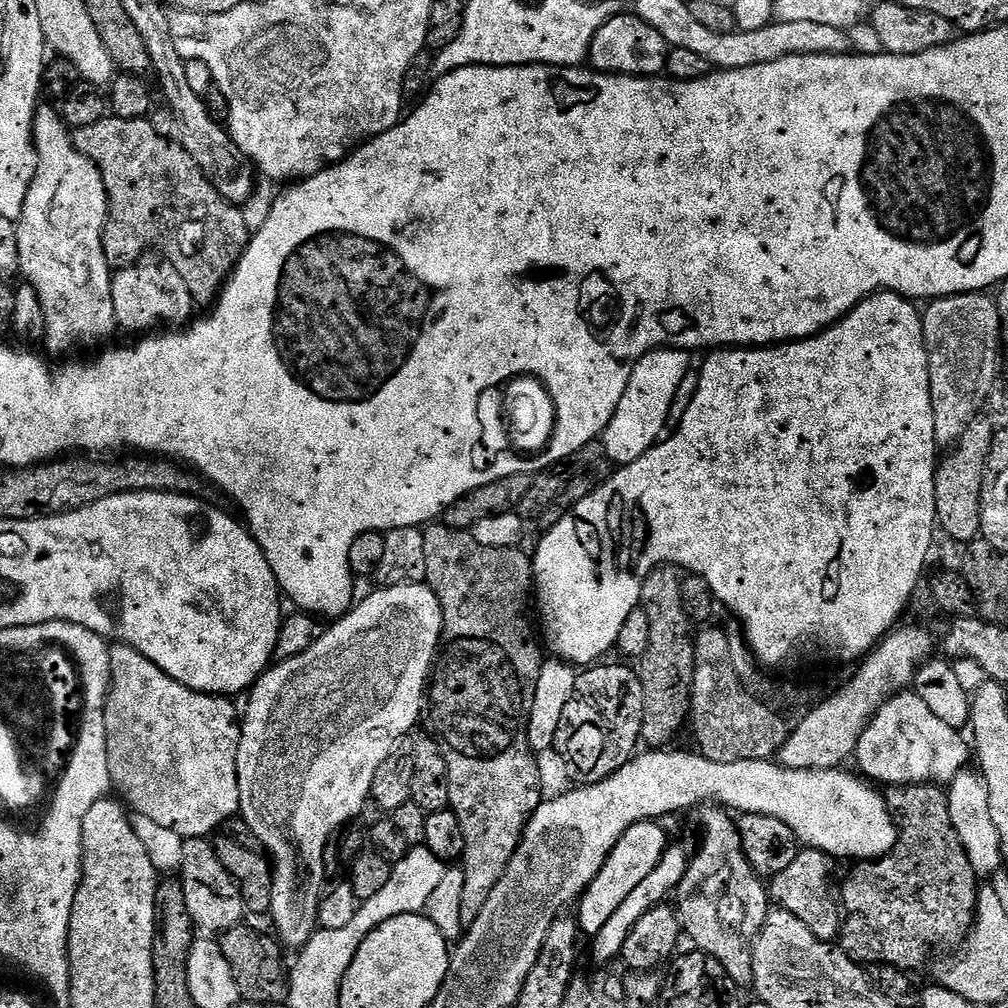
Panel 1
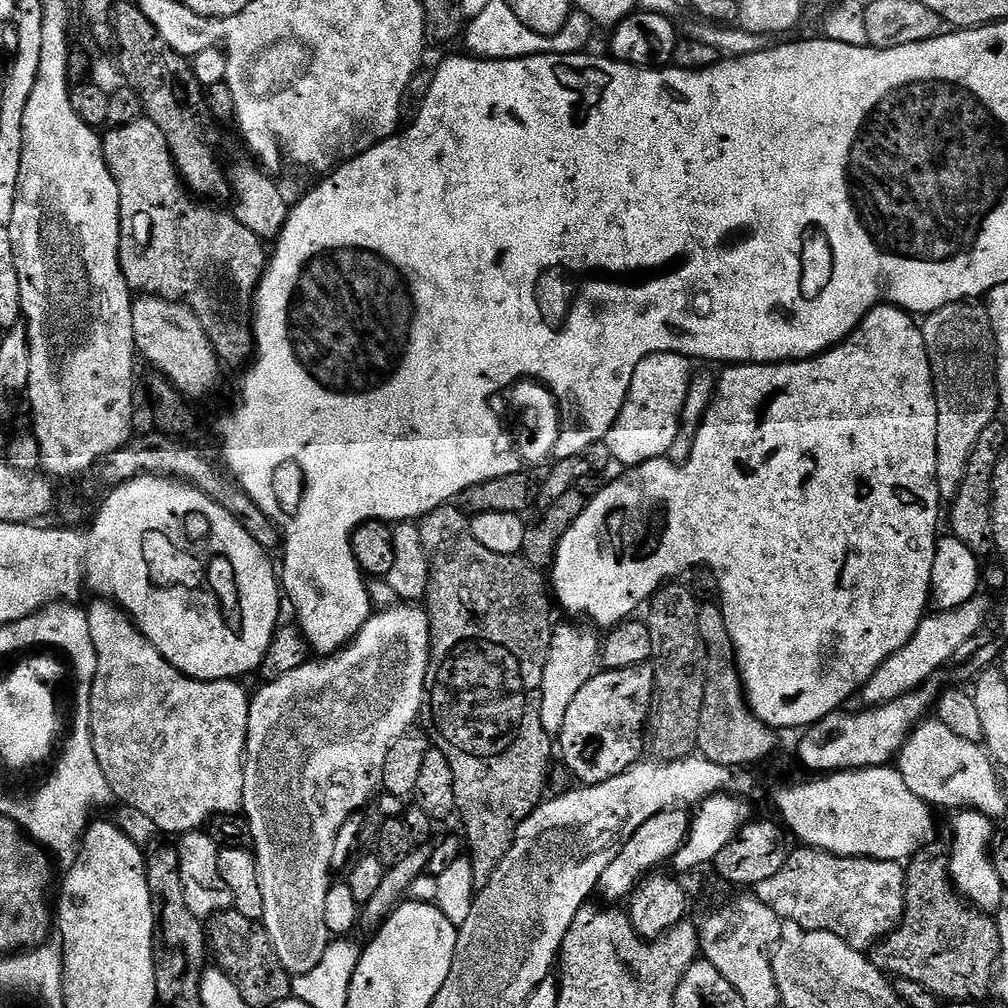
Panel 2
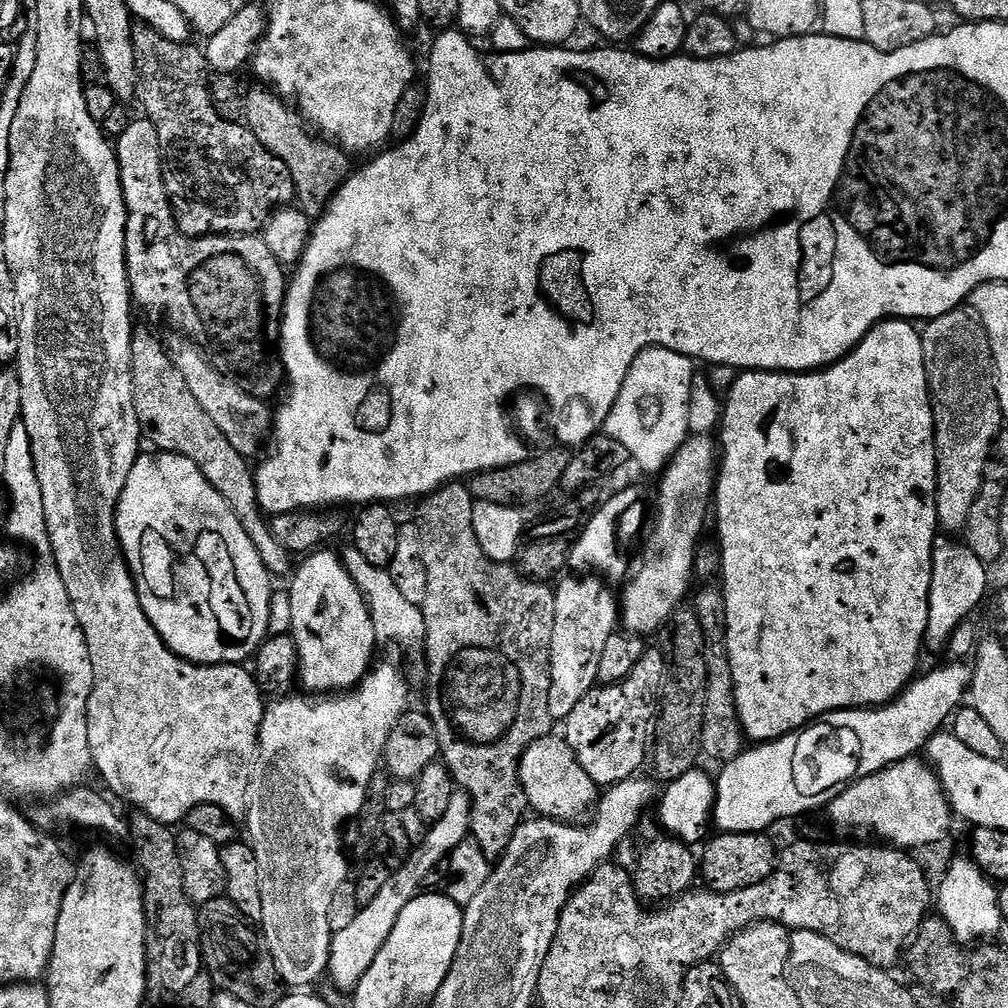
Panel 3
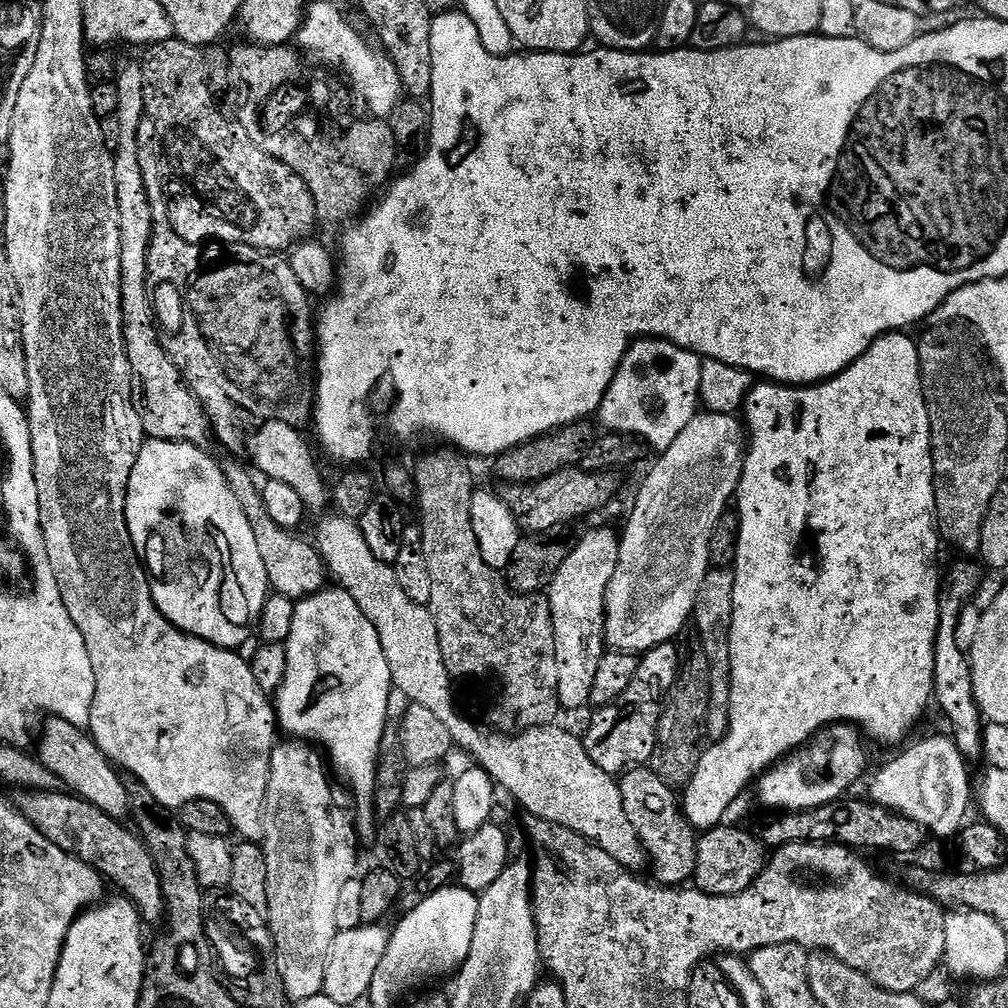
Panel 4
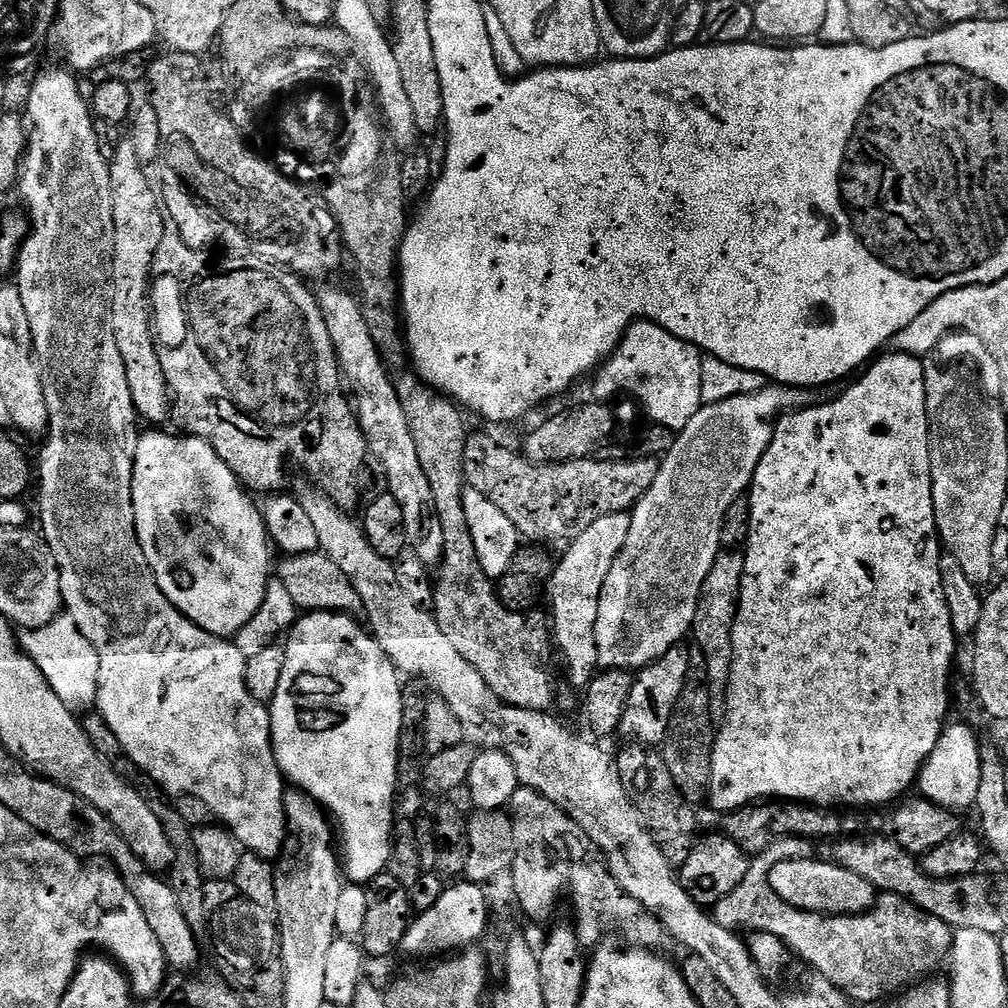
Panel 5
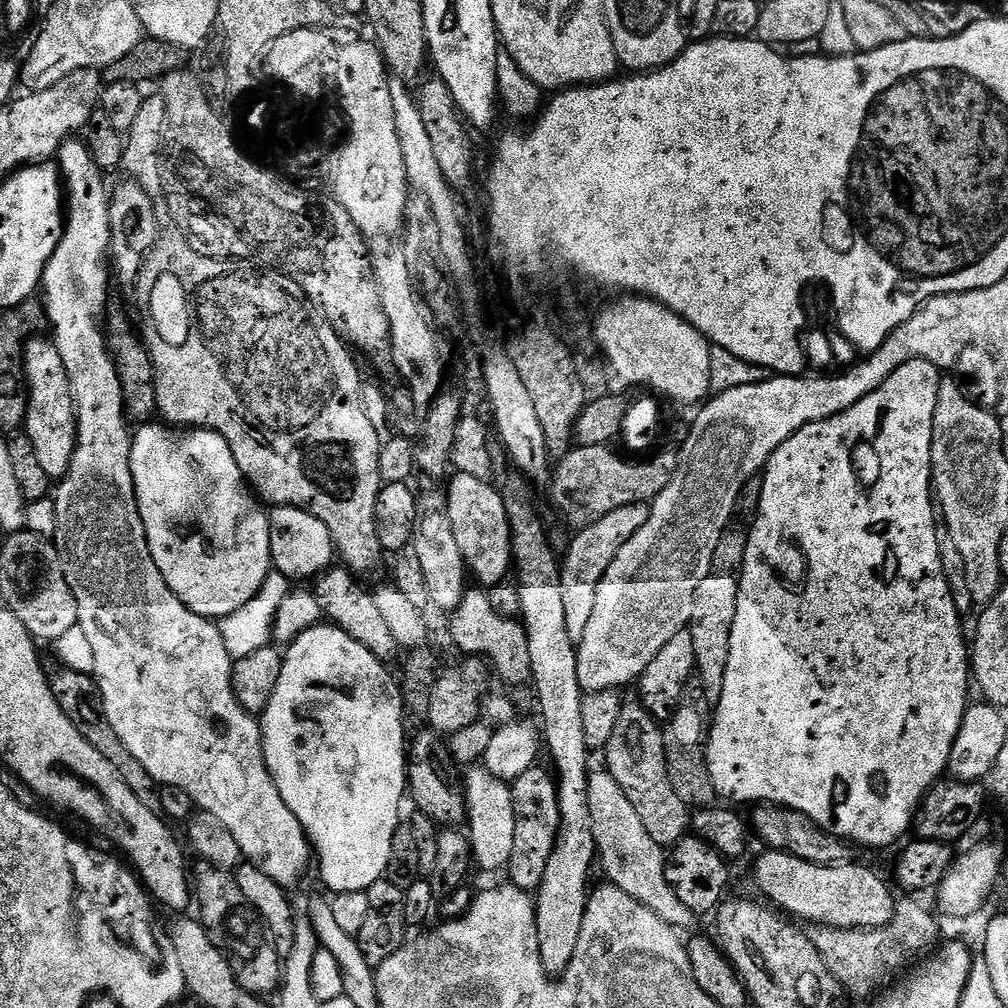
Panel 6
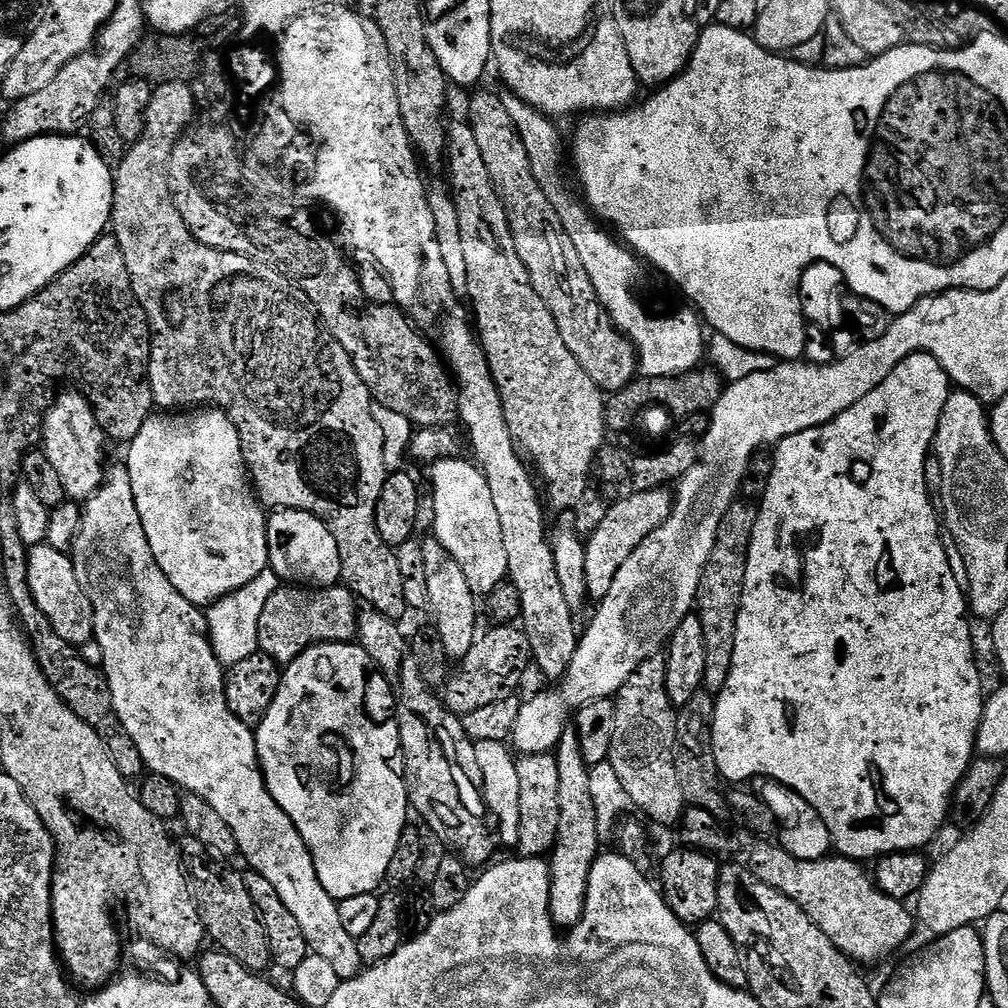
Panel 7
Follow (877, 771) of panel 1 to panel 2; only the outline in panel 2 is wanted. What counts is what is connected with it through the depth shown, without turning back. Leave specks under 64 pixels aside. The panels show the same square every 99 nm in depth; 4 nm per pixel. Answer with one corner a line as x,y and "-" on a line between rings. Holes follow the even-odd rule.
928,718
917,724
899,754
898,769
912,793
928,805
972,809
991,818
999,818
1004,812
1004,792
992,757
980,744
958,738
939,718

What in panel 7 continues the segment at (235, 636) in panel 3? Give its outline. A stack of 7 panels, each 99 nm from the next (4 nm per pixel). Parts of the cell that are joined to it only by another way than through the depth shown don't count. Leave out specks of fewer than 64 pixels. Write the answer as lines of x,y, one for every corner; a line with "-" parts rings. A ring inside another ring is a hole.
192,410
187,414
153,414
144,423
142,430
138,430
138,438
131,440
127,448
126,467
130,474
130,486
134,490
134,502
138,506
138,518
142,518
142,526
150,542
150,550
154,550
154,558
158,566
162,566
162,574
170,578
174,590
178,590
182,598
197,606
210,606
215,600
221,600
223,596
228,596
234,590
246,586
246,582
254,582
258,574
269,571
268,516
250,483
250,473
244,466
238,430
228,415
219,410

